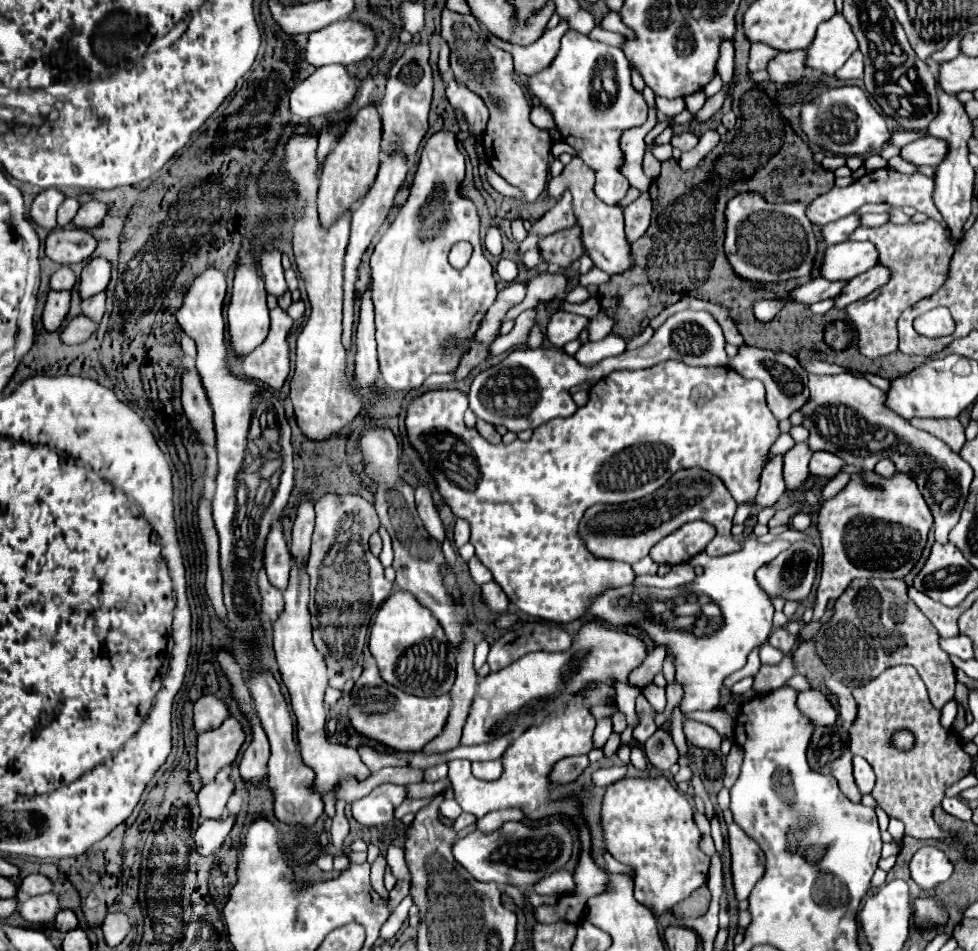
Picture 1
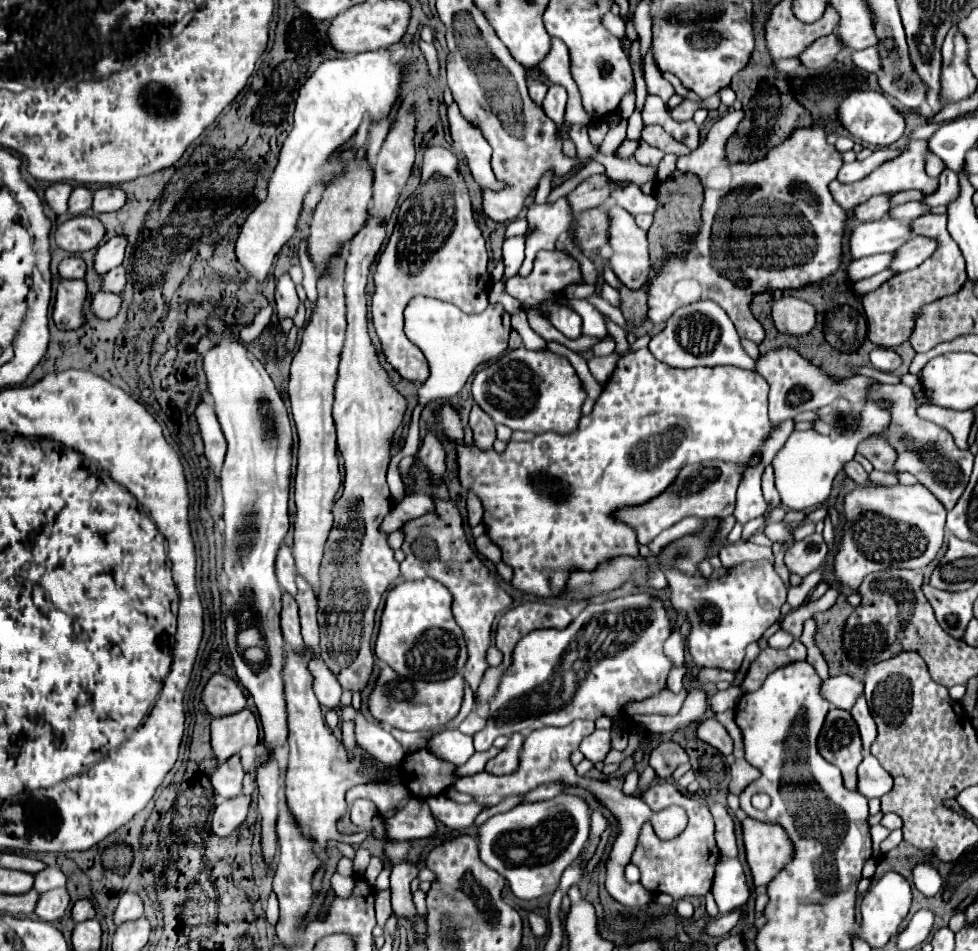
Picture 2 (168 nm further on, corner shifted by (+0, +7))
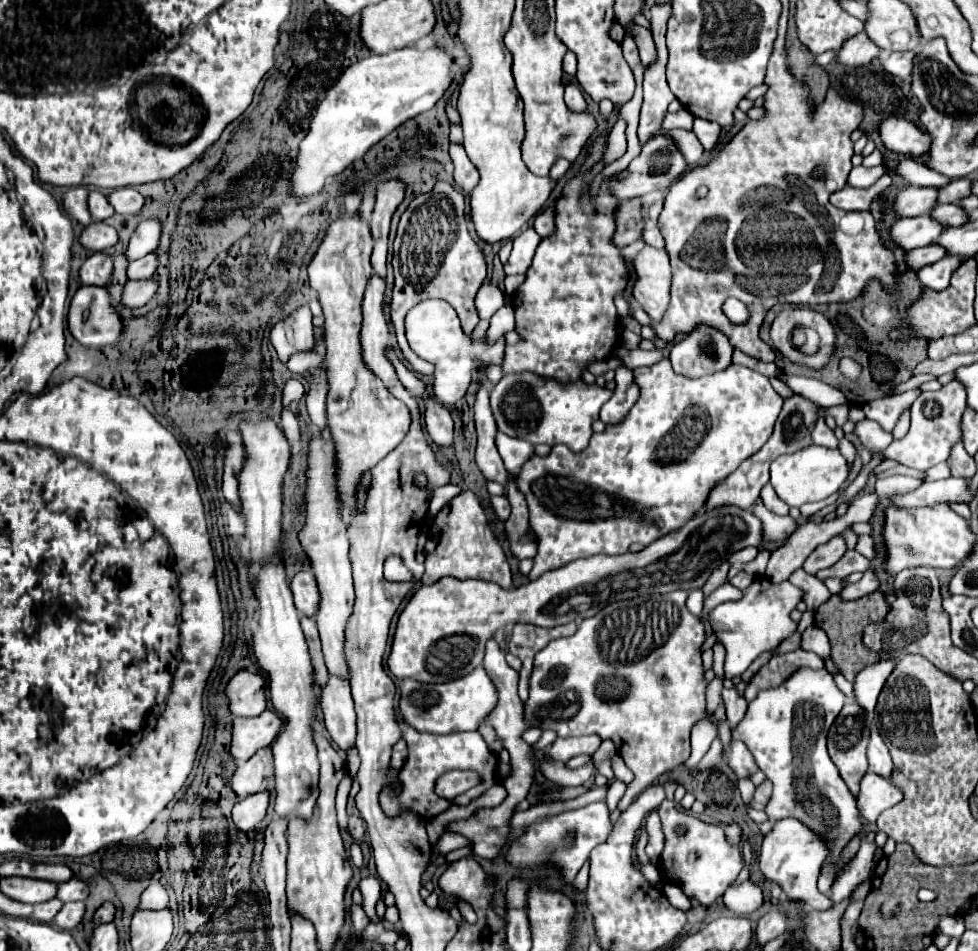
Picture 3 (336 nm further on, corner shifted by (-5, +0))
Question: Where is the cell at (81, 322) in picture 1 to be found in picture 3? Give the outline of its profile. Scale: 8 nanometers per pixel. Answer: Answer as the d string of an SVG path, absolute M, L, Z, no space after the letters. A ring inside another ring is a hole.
M153 277L129 281L123 291L123 303L133 309L141 307L155 295L155 291L157 291L157 281Z

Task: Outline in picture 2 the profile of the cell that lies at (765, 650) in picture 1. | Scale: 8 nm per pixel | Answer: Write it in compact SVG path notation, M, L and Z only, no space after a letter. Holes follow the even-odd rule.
M778 630L774 636L770 636L768 638L768 646L770 648L776 648L776 650L784 650L784 648L788 648L790 644L792 644L792 634L788 636L788 632L782 632L782 630Z

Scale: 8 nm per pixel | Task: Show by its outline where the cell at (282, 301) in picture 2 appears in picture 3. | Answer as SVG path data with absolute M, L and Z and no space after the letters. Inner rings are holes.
M299 307L283 323L273 325L269 341L283 363L287 363L295 353L315 349L315 331L311 319L309 307Z

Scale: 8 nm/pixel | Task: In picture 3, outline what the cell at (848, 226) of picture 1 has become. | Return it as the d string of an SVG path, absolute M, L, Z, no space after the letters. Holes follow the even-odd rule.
M907 187L893 201L893 213L901 217L915 217L931 213L937 205L939 189L935 187Z

